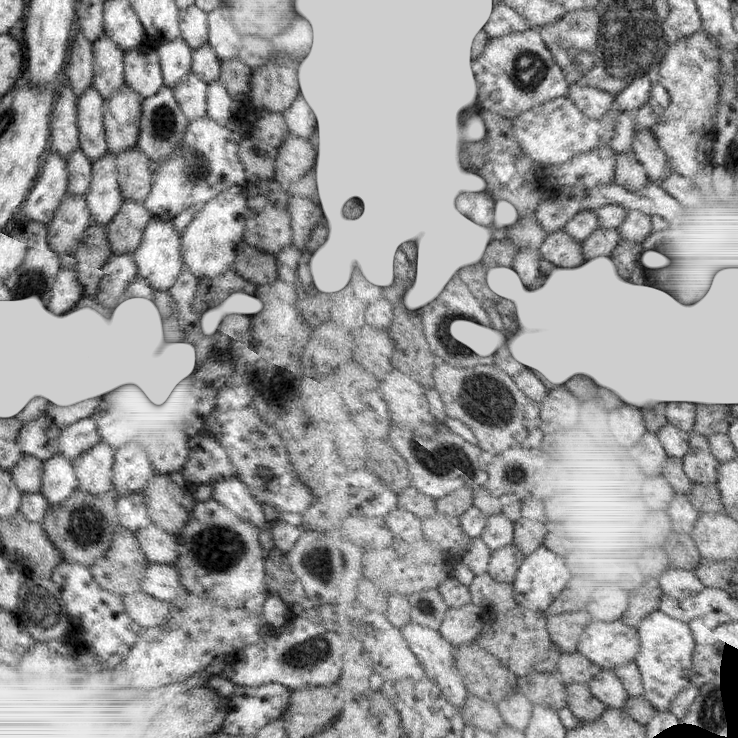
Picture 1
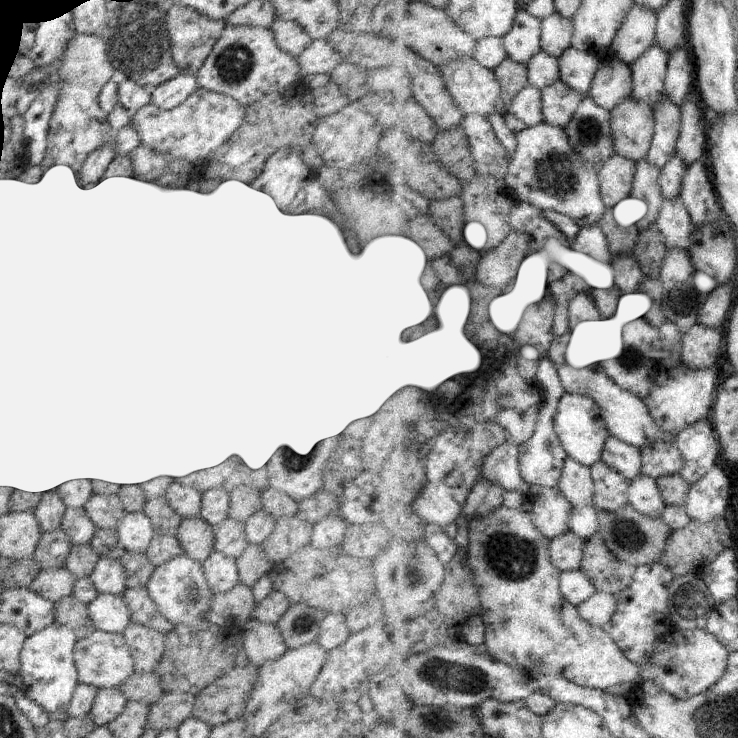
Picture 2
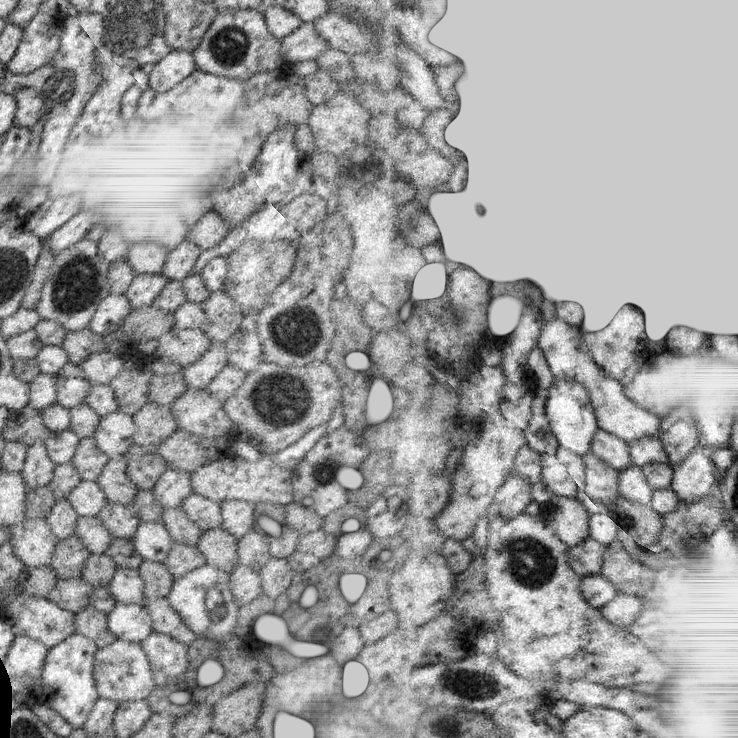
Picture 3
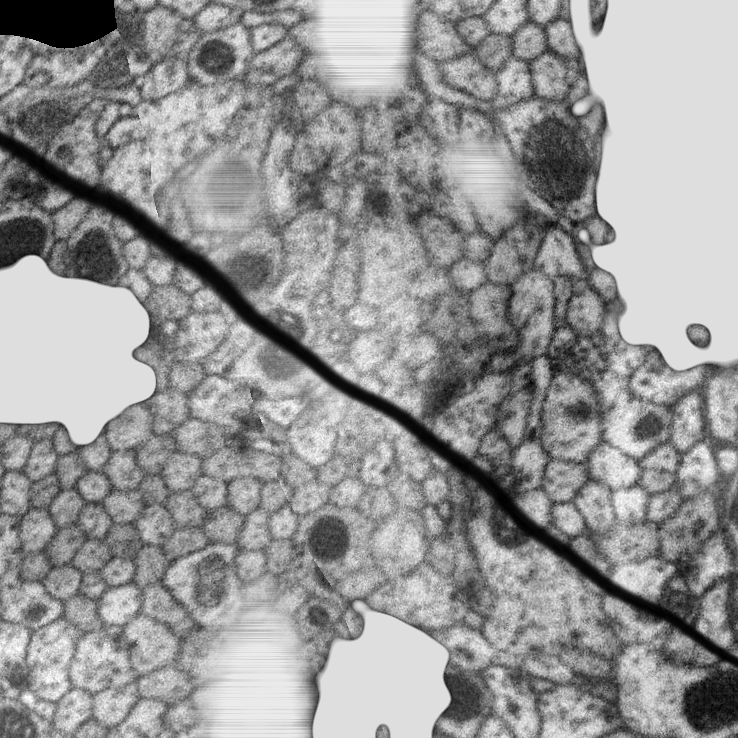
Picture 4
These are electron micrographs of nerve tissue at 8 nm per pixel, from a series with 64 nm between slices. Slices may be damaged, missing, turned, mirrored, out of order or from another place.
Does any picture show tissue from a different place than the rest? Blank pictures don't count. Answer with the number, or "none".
none

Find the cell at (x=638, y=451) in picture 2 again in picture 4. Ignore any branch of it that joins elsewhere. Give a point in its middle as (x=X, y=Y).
(x=610, y=465)

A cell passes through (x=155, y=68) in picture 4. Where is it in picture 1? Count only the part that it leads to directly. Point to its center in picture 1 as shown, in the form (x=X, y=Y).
(x=594, y=103)

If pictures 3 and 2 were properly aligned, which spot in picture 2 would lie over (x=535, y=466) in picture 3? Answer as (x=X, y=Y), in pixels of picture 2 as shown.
(x=516, y=455)

